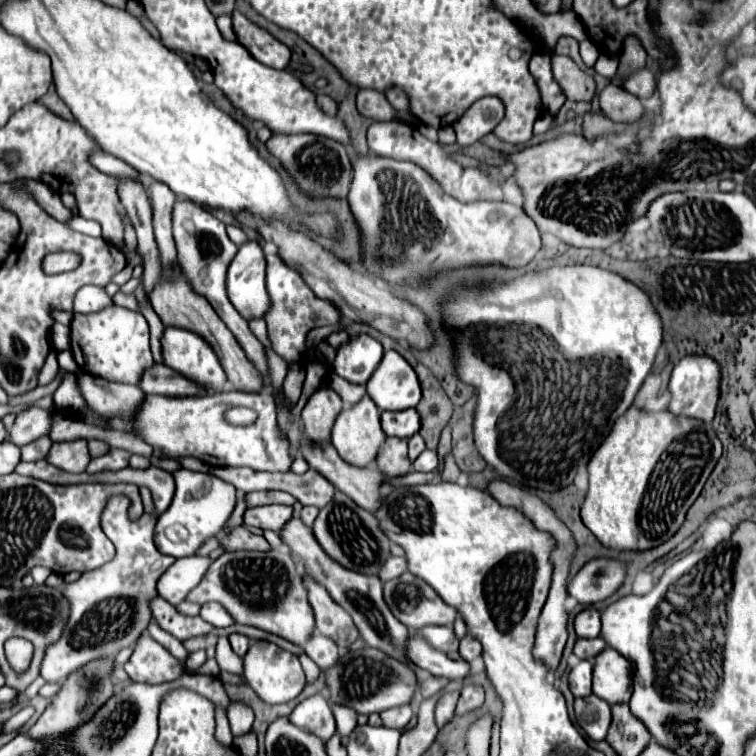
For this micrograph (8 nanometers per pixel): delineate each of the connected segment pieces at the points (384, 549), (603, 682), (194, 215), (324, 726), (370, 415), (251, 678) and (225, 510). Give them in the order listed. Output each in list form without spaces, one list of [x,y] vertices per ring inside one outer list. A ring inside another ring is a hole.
[[[338,489],[334,493],[332,501],[320,509],[320,513],[314,521],[314,535],[332,559],[336,559],[346,569],[354,569],[364,575],[378,575],[382,565],[390,557],[392,541],[380,529],[376,515],[358,507],[352,499],[348,499],[348,495],[344,495]]]
[[[606,647],[594,659],[592,691],[606,703],[626,703],[632,693],[632,665],[616,649]]]
[[[184,199],[176,201],[172,221],[174,221],[174,241],[176,241],[176,249],[178,249],[178,261],[180,261],[182,275],[188,279],[192,291],[206,297],[206,301],[214,307],[214,311],[220,315],[220,319],[234,333],[234,337],[238,339],[238,343],[246,351],[248,359],[256,365],[256,369],[264,375],[264,379],[268,379],[268,365],[266,365],[264,347],[252,335],[252,331],[248,329],[248,321],[244,321],[244,317],[234,309],[234,305],[228,299],[228,293],[226,293],[226,269],[228,269],[230,261],[234,259],[238,247],[228,239],[224,223],[218,221],[208,211],[204,211],[200,205],[196,205],[192,201],[184,201]]]
[[[320,693],[304,699],[292,711],[290,721],[296,727],[300,727],[300,729],[304,729],[304,731],[308,731],[308,733],[324,739],[324,741],[330,739],[336,733],[336,723],[334,723],[332,709],[330,709],[328,701]]]
[[[368,395],[358,405],[346,407],[338,415],[334,429],[332,429],[332,445],[336,447],[338,455],[354,467],[368,467],[370,463],[374,463],[384,441],[386,441],[386,433],[380,427],[380,411]]]
[[[252,641],[248,653],[244,655],[244,679],[258,693],[258,697],[264,699],[266,703],[292,701],[302,693],[306,685],[304,671],[302,671],[298,657],[278,647],[276,643],[268,643],[268,641]]]
[[[180,469],[174,473],[176,479],[176,493],[172,499],[172,505],[158,517],[154,543],[160,553],[170,557],[188,557],[194,555],[196,549],[210,537],[222,531],[228,517],[234,511],[236,505],[236,489],[234,485],[222,481],[220,477],[212,473],[196,473],[190,469]],[[166,529],[186,529],[186,537],[182,539],[170,539],[166,535]]]

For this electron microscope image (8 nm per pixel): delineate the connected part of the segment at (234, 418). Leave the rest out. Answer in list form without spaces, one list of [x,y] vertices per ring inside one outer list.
[[[232,407],[224,413],[224,417],[232,425],[252,425],[256,421],[256,411],[246,407]]]

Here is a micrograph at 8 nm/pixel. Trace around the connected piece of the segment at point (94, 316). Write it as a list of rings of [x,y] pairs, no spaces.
[[[120,305],[106,307],[98,313],[74,313],[70,323],[70,349],[80,369],[90,375],[98,375],[108,381],[138,385],[140,375],[152,365],[152,353],[148,343],[148,323],[140,311],[130,311]]]

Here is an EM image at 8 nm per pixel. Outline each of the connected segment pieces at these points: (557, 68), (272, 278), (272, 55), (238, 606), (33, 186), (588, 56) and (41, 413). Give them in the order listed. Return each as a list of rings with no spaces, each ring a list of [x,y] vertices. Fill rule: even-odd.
[[[553,54],[551,56],[554,79],[562,87],[562,93],[570,101],[592,101],[596,95],[596,81],[588,71],[582,71],[570,57]]]
[[[266,255],[266,289],[270,295],[270,307],[264,313],[264,321],[268,325],[268,339],[272,343],[272,349],[288,363],[288,367],[292,363],[304,365],[304,357],[308,353],[308,333],[316,327],[338,323],[342,317],[340,309],[328,299],[316,297],[304,279],[296,271],[288,269],[288,265],[284,265],[278,255]]]
[[[238,11],[232,13],[232,23],[238,35],[238,41],[252,53],[254,59],[274,69],[284,69],[288,65],[290,49],[278,39],[274,39],[266,29],[258,29],[258,25],[248,21]]]
[[[270,549],[266,553],[260,553],[260,551],[224,553],[208,567],[202,581],[188,593],[186,601],[200,603],[200,605],[208,603],[208,601],[216,601],[232,615],[232,619],[236,623],[252,625],[252,627],[258,627],[262,631],[274,633],[274,635],[278,635],[278,637],[282,637],[294,645],[304,645],[312,637],[312,631],[314,631],[314,611],[308,603],[308,591],[306,591],[304,581],[300,577],[302,575],[300,575],[296,563],[292,561],[292,557],[288,553],[282,553],[282,551]]]
[[[28,181],[28,189],[36,195],[36,201],[38,201],[54,219],[58,219],[58,221],[62,221],[62,223],[68,223],[68,221],[72,219],[72,211],[62,205],[60,195],[54,193],[54,191],[50,191],[48,185],[44,185],[44,183],[40,183],[40,181]]]
[[[584,41],[584,47],[580,49],[580,53],[582,53],[582,59],[584,59],[584,63],[588,65],[588,67],[594,67],[594,63],[596,63],[596,59],[598,59],[598,49],[594,47],[594,43],[592,41]]]
[[[32,405],[16,413],[16,421],[10,429],[10,441],[20,447],[24,443],[30,443],[32,439],[38,439],[40,435],[46,435],[50,431],[50,425],[50,413],[46,409]]]

